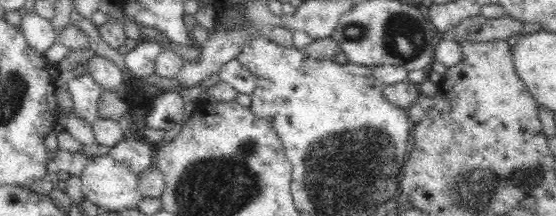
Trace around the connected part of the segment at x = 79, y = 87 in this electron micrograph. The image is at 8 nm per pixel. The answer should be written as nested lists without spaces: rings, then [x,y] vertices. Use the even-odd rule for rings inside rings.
[[[90,74],[74,77],[67,82],[67,90],[72,98],[73,111],[90,125],[99,118],[98,104],[101,100],[101,86]]]

